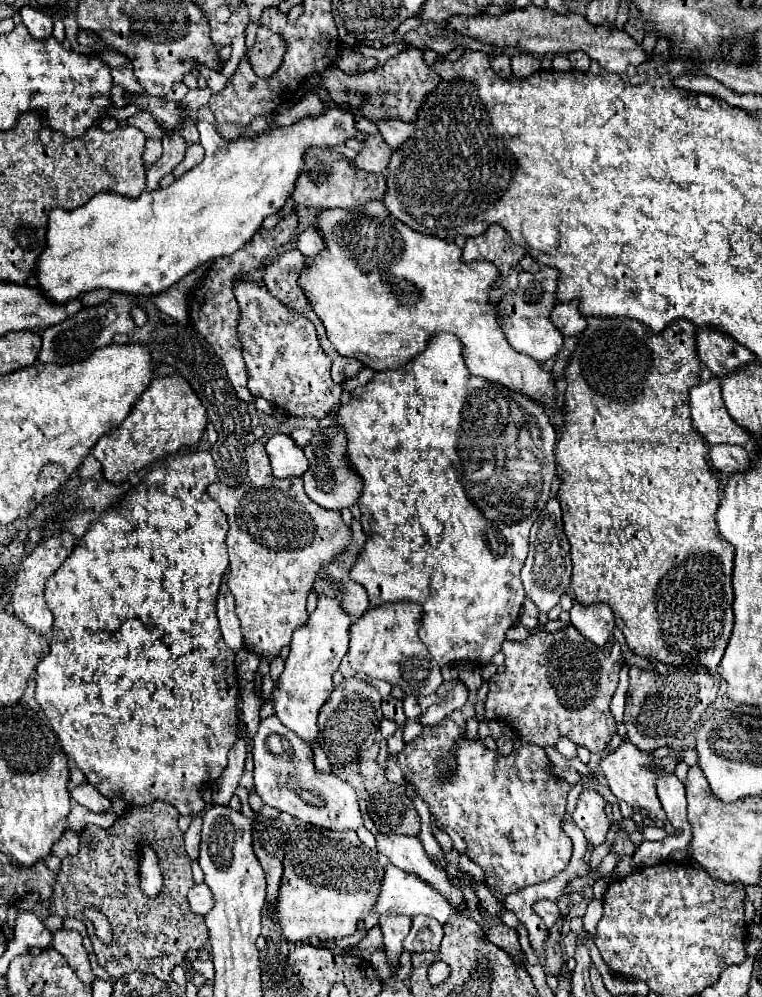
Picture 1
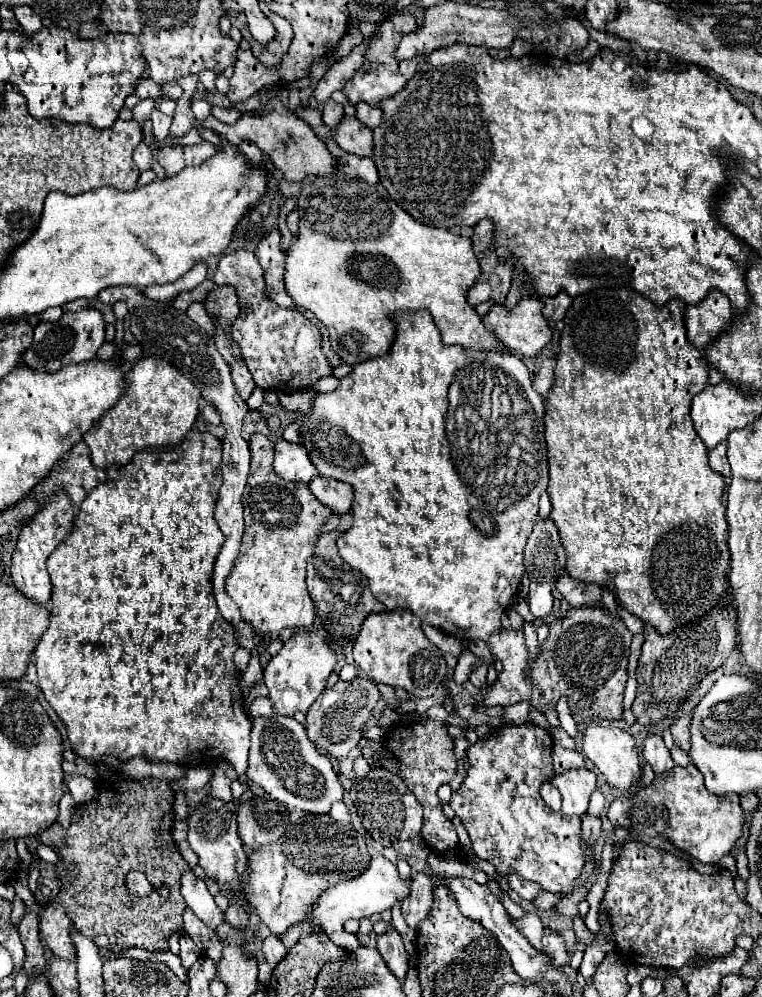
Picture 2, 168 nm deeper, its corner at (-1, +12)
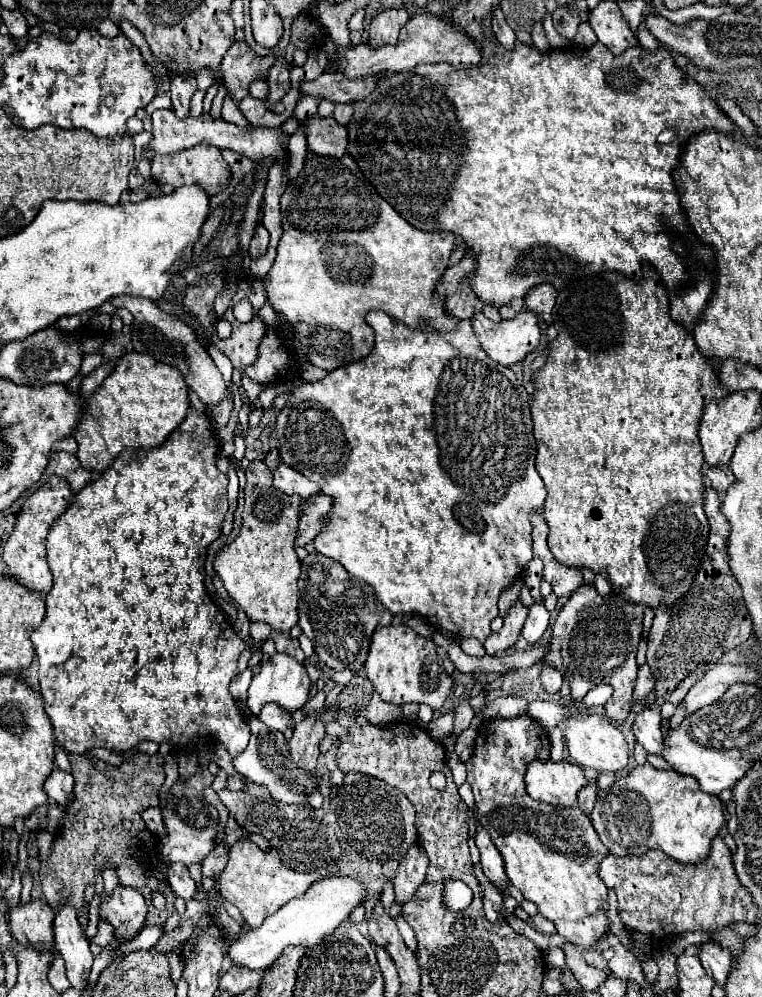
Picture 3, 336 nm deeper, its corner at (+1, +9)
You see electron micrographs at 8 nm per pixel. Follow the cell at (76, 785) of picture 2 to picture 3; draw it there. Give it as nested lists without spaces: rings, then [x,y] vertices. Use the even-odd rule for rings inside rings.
[[[53,770],[51,776],[45,780],[45,792],[57,804],[69,806],[71,800],[75,800],[75,778],[67,772]]]

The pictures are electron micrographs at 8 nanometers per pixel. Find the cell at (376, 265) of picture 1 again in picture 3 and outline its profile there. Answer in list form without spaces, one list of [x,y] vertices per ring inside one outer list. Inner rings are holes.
[[[309,154],[297,180],[281,196],[281,214],[283,236],[273,268],[267,274],[265,290],[273,308],[295,324],[303,350],[315,366],[335,370],[367,358],[375,338],[373,328],[365,322],[371,310],[383,310],[389,316],[403,318],[409,328],[417,330],[433,328],[437,332],[453,332],[459,326],[459,318],[447,312],[443,296],[435,292],[455,250],[455,234],[413,228],[379,196],[351,156],[325,158]]]

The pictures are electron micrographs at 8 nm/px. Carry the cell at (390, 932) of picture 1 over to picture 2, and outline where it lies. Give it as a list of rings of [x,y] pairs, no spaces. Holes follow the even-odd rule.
[[[391,929],[385,935],[379,935],[377,937],[377,949],[379,949],[381,957],[385,959],[389,971],[397,979],[405,979],[405,973],[407,973],[407,967],[409,967],[409,955],[403,947],[401,935],[395,929]]]

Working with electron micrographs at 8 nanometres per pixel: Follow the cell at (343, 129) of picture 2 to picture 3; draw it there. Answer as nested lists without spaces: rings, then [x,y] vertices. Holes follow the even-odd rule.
[[[317,114],[307,120],[309,148],[319,156],[341,158],[347,154],[347,128],[337,124],[335,118],[319,118]]]

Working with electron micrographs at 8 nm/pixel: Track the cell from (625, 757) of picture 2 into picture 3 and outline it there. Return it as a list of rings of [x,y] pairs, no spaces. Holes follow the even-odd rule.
[[[579,714],[567,720],[565,730],[565,744],[571,760],[583,768],[593,768],[595,772],[611,772],[611,774],[623,774],[629,760],[629,748],[627,740],[621,734],[621,730],[609,722],[603,716],[595,714]]]

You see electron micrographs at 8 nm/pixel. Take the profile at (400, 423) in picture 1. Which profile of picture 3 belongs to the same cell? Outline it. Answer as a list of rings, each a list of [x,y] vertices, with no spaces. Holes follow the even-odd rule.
[[[369,312],[365,320],[375,330],[373,352],[359,362],[329,372],[329,376],[319,382],[309,382],[295,388],[291,392],[289,404],[279,412],[275,432],[281,448],[281,462],[295,466],[295,470],[315,480],[321,490],[333,498],[333,510],[327,518],[325,530],[313,540],[317,552],[341,562],[347,572],[351,572],[355,578],[371,584],[379,602],[393,616],[403,618],[405,614],[419,614],[437,630],[451,632],[457,638],[473,636],[483,642],[491,634],[489,624],[497,616],[499,594],[521,576],[529,560],[533,558],[533,526],[529,522],[529,516],[541,512],[543,502],[547,498],[545,484],[535,468],[537,446],[533,438],[533,418],[529,406],[531,394],[523,388],[521,380],[511,368],[489,360],[487,352],[481,348],[473,332],[469,319],[461,320],[459,328],[451,334],[411,330],[401,320],[385,312]]]

